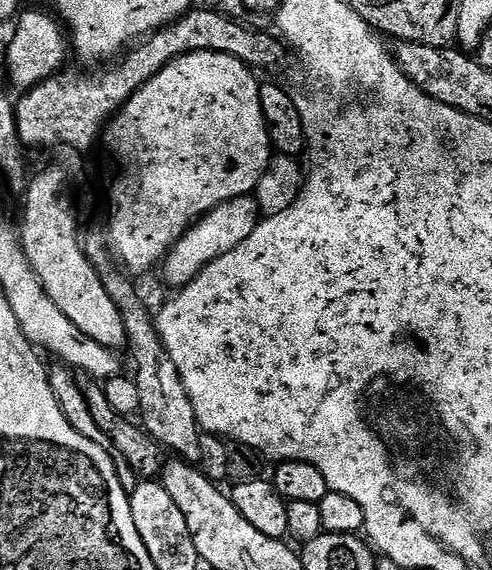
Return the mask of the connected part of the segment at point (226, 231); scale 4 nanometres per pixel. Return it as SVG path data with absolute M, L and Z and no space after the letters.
M249 195L228 201L202 216L183 235L181 241L170 248L170 252L165 257L166 279L171 283L171 288L177 289L189 285L209 263L216 261L216 257L224 257L224 253L236 249L236 245L240 245L240 241L244 241L244 237L248 237L252 229L256 229L259 221L258 200Z

